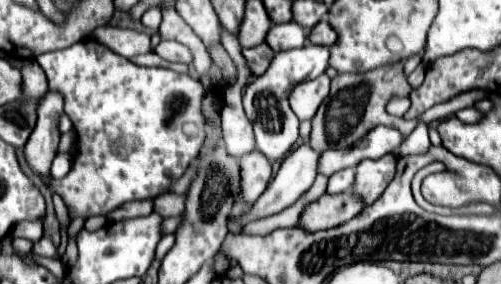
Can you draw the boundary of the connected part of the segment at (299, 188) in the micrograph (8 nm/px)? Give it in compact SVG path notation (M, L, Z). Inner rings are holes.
M301 144L299 148L295 148L295 150L283 160L277 176L271 180L271 184L267 186L267 190L257 198L257 202L253 204L253 208L239 218L239 222L241 222L241 224L247 224L247 222L253 222L253 220L259 220L259 218L277 214L277 212L285 210L287 206L291 206L291 204L293 204L301 194L305 194L305 192L311 188L311 184L315 182L319 156L321 156L321 154L315 152L309 144Z

